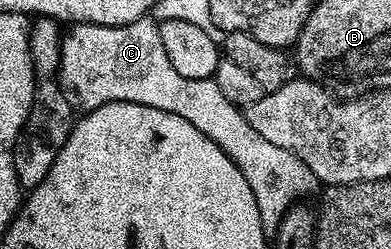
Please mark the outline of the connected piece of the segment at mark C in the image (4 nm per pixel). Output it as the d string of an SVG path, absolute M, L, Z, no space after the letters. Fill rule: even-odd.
M150 16L123 26L87 22L71 25L62 35L62 55L56 79L68 104L75 111L85 112L109 102L131 102L184 116L188 124L196 124L196 128L200 128L200 132L204 132L204 136L244 172L244 180L248 180L248 188L252 188L252 196L256 196L263 228L267 232L277 231L291 207L305 199L302 198L305 194L313 192L316 187L314 174L304 160L264 140L264 136L248 124L245 113L220 92L213 77L189 79L180 76L164 52L158 25Z

